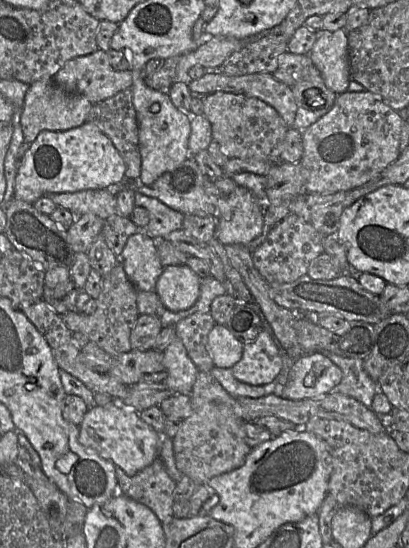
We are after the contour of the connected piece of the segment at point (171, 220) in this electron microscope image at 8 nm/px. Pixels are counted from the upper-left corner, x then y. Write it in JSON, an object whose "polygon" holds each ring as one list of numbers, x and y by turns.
{"polygon":[[135,192,135,206,148,211,149,222,141,230,154,240,164,239,171,232,182,229,184,215,156,198]]}

